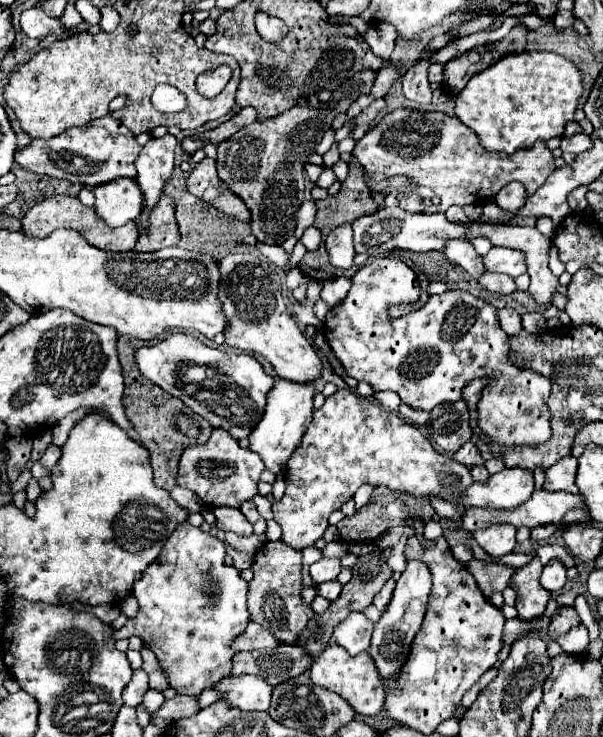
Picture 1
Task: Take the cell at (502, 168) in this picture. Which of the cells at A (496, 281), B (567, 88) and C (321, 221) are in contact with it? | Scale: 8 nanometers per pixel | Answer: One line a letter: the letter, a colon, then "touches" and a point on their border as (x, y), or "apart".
A: apart
B: touches (495, 150)
C: touches (360, 164)

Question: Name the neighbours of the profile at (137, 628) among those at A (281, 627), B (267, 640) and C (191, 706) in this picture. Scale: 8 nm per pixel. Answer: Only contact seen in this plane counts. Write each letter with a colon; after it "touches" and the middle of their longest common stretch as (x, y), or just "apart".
A: touches (246, 601)
B: touches (238, 637)
C: touches (187, 694)

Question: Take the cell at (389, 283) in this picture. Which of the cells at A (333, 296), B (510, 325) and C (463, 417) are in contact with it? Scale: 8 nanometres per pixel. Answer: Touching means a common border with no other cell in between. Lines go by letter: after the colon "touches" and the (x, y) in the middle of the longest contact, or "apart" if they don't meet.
A: touches (346, 295)
B: touches (500, 325)
C: touches (444, 403)

